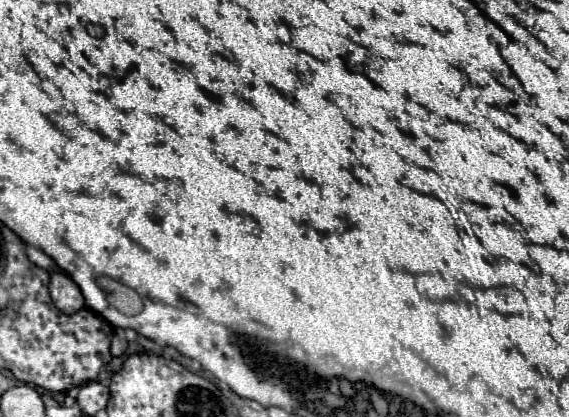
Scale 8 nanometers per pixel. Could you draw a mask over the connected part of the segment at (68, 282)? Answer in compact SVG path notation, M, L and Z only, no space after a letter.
M55 271L51 275L49 293L51 293L51 299L53 299L55 307L59 311L63 311L65 315L73 315L79 309L83 309L83 305L85 305L83 293L77 287L77 283L71 277L67 277L65 273L61 273L61 271Z

